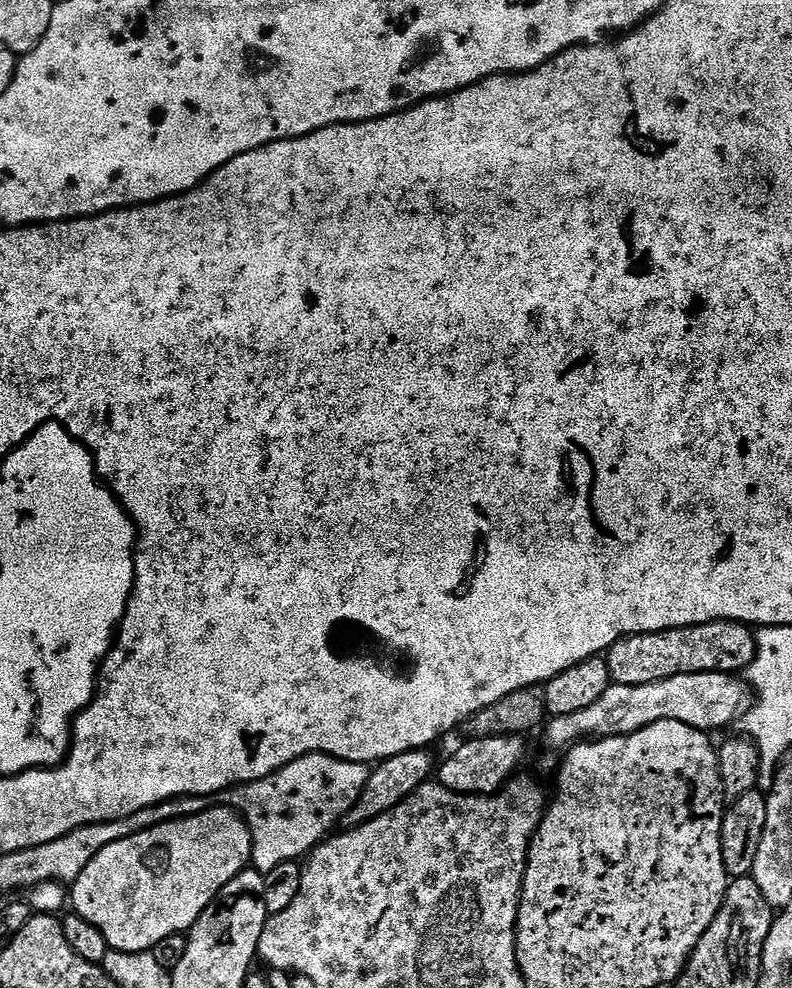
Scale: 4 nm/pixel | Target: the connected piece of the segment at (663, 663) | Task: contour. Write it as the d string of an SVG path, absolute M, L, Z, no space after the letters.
M719 620L713 624L700 624L696 628L671 628L669 632L650 632L642 636L630 636L623 642L613 644L608 665L612 671L612 679L617 684L653 684L659 680L669 680L682 674L695 672L727 672L739 673L747 670L756 657L756 637L753 629L746 624L738 624L731 620Z

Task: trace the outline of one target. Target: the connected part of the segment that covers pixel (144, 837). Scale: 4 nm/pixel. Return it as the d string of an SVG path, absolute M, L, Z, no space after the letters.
M209 807L207 812L201 812L199 816L186 816L174 820L168 820L164 824L155 824L153 828L147 828L141 832L136 832L132 836L127 836L121 840L113 840L89 864L84 867L80 877L74 881L70 888L70 904L75 915L80 916L86 922L94 925L106 938L106 942L112 950L128 953L147 953L155 949L155 944L160 944L163 940L168 940L171 936L176 936L179 932L187 933L199 922L200 917L209 911L217 903L216 899L220 896L220 891L243 870L244 867L251 865L254 860L254 845L252 842L252 831L248 828L248 821L241 817L239 811L231 807L216 808Z

